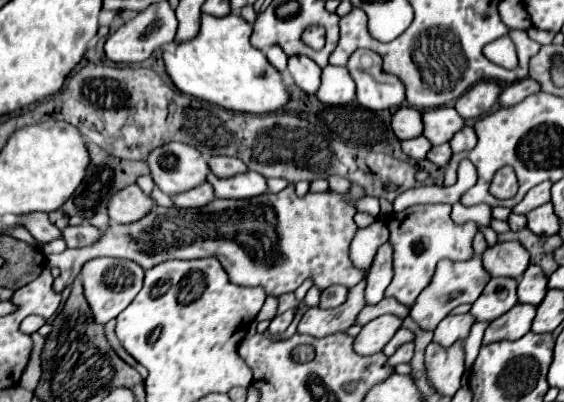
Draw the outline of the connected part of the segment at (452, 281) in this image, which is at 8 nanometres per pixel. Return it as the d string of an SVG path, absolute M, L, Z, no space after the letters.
M474 256L472 261L464 261L464 263L454 263L454 261L440 261L438 269L436 269L436 277L432 279L432 283L428 285L428 289L424 289L424 293L420 293L416 305L412 307L410 315L412 319L420 325L420 329L424 331L434 331L436 325L458 305L462 303L474 303L476 297L482 293L484 285L490 281L490 275L486 273L486 269L482 267L480 257Z

